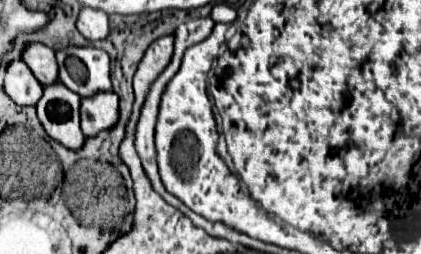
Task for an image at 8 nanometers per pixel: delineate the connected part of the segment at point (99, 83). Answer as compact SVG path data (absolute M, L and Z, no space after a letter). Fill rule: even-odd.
M70 45L70 47L64 47L64 49L56 51L56 61L58 61L58 67L60 67L58 79L68 89L78 93L80 97L88 97L92 93L112 89L112 83L110 83L110 59L108 59L106 51L96 49L96 47L74 47L74 45ZM68 57L78 57L86 65L86 71L88 71L86 81L80 83L70 75L70 71L68 71L68 67L64 63Z

